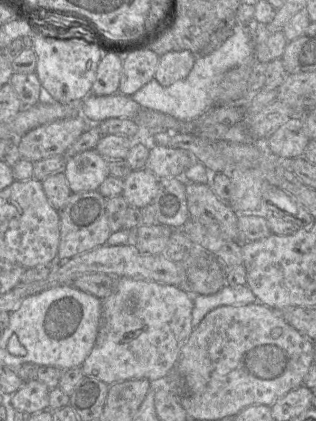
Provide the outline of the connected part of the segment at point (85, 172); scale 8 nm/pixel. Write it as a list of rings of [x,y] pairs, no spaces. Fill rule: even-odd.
[[[96,149],[86,150],[69,158],[63,172],[73,193],[96,191],[109,176],[108,161]]]

